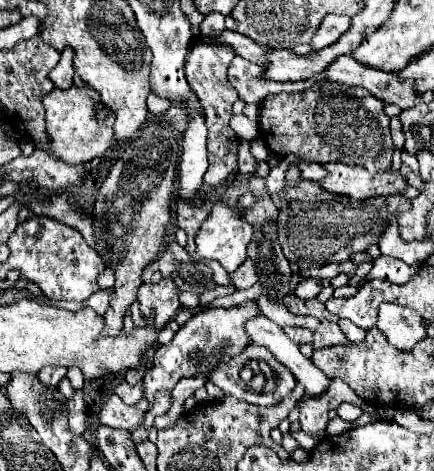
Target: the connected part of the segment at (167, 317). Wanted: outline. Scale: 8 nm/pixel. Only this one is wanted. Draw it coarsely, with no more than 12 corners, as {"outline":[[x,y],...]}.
{"outline":[[172,279],[142,283],[140,313],[162,329],[178,311],[178,287]]}

